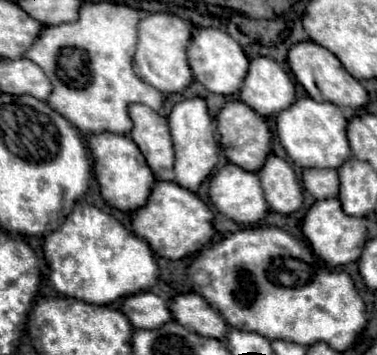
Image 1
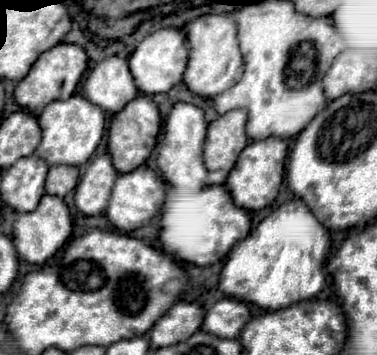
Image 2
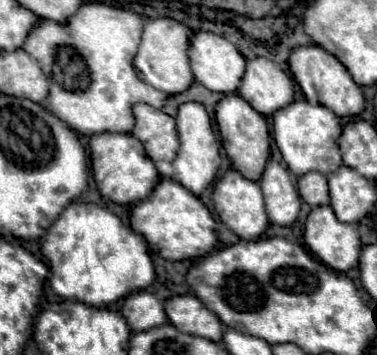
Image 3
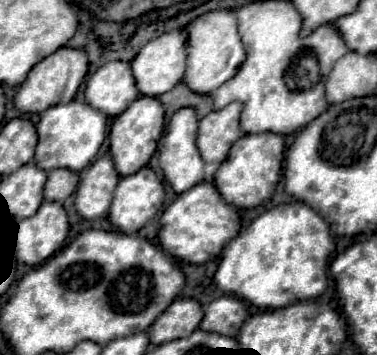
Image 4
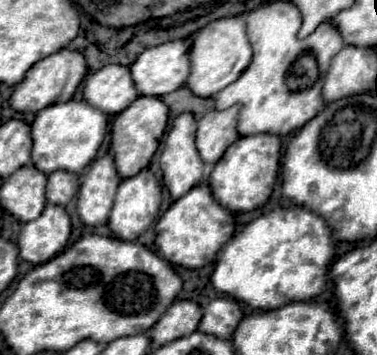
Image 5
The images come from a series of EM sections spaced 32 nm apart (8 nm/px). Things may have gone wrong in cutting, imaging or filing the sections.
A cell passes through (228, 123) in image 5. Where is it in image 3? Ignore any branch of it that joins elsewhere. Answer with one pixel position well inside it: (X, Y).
(157, 130)

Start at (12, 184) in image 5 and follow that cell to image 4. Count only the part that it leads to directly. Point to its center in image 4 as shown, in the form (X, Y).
(19, 192)

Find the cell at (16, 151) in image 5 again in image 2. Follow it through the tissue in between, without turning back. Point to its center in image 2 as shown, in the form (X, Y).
(18, 136)

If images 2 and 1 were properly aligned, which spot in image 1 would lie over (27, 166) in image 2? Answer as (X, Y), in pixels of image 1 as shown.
(360, 171)

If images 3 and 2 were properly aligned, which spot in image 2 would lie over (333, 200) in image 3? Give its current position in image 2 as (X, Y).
(40, 190)

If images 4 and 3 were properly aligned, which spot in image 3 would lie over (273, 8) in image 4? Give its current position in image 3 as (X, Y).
(103, 14)

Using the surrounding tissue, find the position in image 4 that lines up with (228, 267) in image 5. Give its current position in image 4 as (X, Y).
(233, 265)

